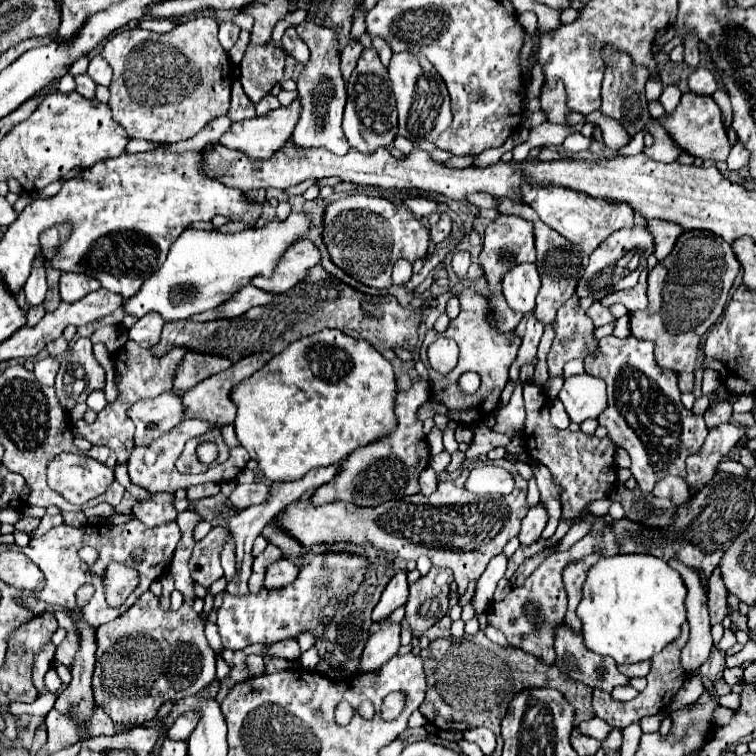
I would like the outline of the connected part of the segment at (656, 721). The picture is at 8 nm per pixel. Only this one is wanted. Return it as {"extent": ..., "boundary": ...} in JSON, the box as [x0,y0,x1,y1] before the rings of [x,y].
{"extent":[641,713,665,733],"boundary":[[[658,713],[653,716],[646,716],[643,717],[641,722],[641,729],[643,733],[655,733],[656,731],[659,731],[660,723],[665,717],[664,713]]]}

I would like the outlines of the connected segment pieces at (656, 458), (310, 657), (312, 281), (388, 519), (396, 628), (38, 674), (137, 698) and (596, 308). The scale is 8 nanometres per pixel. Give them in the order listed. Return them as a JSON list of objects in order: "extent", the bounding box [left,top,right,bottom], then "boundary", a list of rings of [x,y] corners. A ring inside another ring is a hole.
[{"extent":[583,335,707,493],"boundary":[[[609,335],[597,343],[599,353],[587,355],[583,361],[585,373],[601,377],[607,383],[607,409],[597,417],[597,421],[599,421],[599,425],[603,425],[609,431],[609,437],[631,455],[631,461],[633,461],[631,475],[635,477],[635,481],[643,493],[653,491],[653,485],[661,477],[655,473],[683,477],[685,475],[685,459],[691,453],[699,451],[703,445],[703,439],[707,437],[707,427],[705,427],[703,415],[695,415],[693,411],[683,407],[683,403],[679,399],[677,373],[661,369],[655,363],[653,347],[655,347],[655,343],[651,343],[647,339],[637,339],[637,337],[617,339],[617,337]]]},{"extent":[300,646,319,671],"boundary":[[[312,646],[301,655],[300,660],[303,669],[308,671],[315,671],[316,665],[319,661],[319,654],[317,648],[315,646]]]},{"extent":[151,265,419,363],"boundary":[[[315,265],[311,267],[311,273],[305,275],[303,283],[297,283],[295,287],[291,287],[291,291],[277,295],[273,303],[253,307],[235,319],[217,319],[207,323],[195,323],[191,319],[183,319],[167,323],[163,327],[161,341],[155,347],[151,347],[151,353],[155,357],[163,357],[173,347],[187,347],[189,351],[225,357],[235,363],[247,355],[263,351],[277,355],[289,343],[327,327],[339,329],[349,337],[369,341],[377,351],[387,351],[395,345],[413,351],[417,343],[419,315],[415,315],[415,311],[411,309],[401,307],[397,299],[391,295],[385,297],[363,295],[351,289],[349,285],[341,283],[333,275],[329,275],[321,265]]]},{"extent":[273,459,529,595],"boundary":[[[477,459],[469,463],[457,479],[441,481],[437,485],[437,491],[433,491],[429,497],[417,493],[411,497],[381,503],[379,507],[371,509],[355,507],[355,503],[343,501],[313,505],[311,499],[299,499],[295,503],[289,503],[273,519],[273,523],[279,523],[283,531],[287,531],[293,539],[299,539],[299,543],[303,543],[305,547],[329,541],[351,541],[357,545],[371,543],[377,549],[393,553],[405,561],[427,555],[435,567],[447,567],[453,571],[455,583],[459,585],[459,595],[463,595],[469,581],[479,579],[487,563],[499,551],[503,551],[509,539],[519,533],[521,521],[529,511],[525,503],[527,481],[519,475],[513,463],[507,459],[495,459],[487,463],[505,467],[515,477],[515,489],[511,495],[503,495],[499,499],[475,499],[475,495],[463,487],[469,471],[483,465],[483,461]]]},{"extent":[361,617,401,671],"boundary":[[[389,617],[379,621],[379,629],[369,637],[363,655],[361,655],[361,667],[365,671],[377,671],[395,655],[401,647],[401,623],[393,623]]]},{"extent":[33,641,55,695],"boundary":[[[49,641],[49,643],[45,643],[39,651],[37,651],[37,655],[35,655],[35,663],[33,663],[33,683],[35,683],[35,687],[37,687],[37,691],[43,695],[43,693],[47,693],[47,687],[45,687],[45,681],[43,681],[43,677],[45,677],[45,673],[49,671],[49,667],[51,667],[51,663],[53,663],[53,655],[55,655],[55,645]]]},{"extent":[93,511,215,733],"boundary":[[[183,511],[177,517],[177,525],[183,537],[175,549],[171,561],[171,573],[175,575],[175,587],[183,595],[183,605],[179,611],[165,611],[153,593],[145,593],[137,603],[123,613],[119,619],[97,629],[97,665],[93,673],[93,693],[95,701],[105,709],[105,713],[115,721],[115,731],[119,733],[123,723],[145,723],[157,709],[167,701],[179,701],[195,695],[215,679],[215,653],[209,647],[203,627],[205,623],[193,611],[193,579],[189,575],[189,557],[193,551],[193,529],[201,521],[201,515]],[[137,635],[149,637],[153,641],[135,641]]]},{"extent":[587,301,615,327],"boundary":[[[599,301],[593,303],[593,305],[587,309],[587,315],[593,319],[593,325],[595,325],[595,327],[601,327],[601,325],[607,325],[607,323],[615,323],[615,317],[611,315],[611,311],[605,309]]]}]

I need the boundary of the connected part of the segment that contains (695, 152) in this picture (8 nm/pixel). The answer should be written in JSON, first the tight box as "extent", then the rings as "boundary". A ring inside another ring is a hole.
{"extent":[659,93,731,161],"boundary":[[[683,93],[679,105],[671,111],[659,117],[659,121],[663,123],[663,129],[671,135],[671,139],[689,155],[693,157],[701,157],[701,159],[711,159],[711,161],[725,161],[731,147],[729,147],[729,139],[727,139],[727,131],[721,123],[721,111],[717,107],[717,103],[713,101],[713,97],[707,95],[697,95],[697,93]]]}

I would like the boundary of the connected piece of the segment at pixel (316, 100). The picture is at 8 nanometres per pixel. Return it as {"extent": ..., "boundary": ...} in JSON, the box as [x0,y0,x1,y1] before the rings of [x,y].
{"extent":[291,21,351,155],"boundary":[[[303,21],[297,27],[297,33],[307,43],[311,51],[311,59],[297,79],[301,115],[291,135],[291,141],[295,141],[297,147],[327,147],[335,155],[345,155],[351,147],[341,129],[343,107],[345,107],[347,95],[345,95],[345,81],[341,75],[341,61],[339,61],[339,53],[341,53],[339,37],[333,27],[323,27],[311,21]]]}

